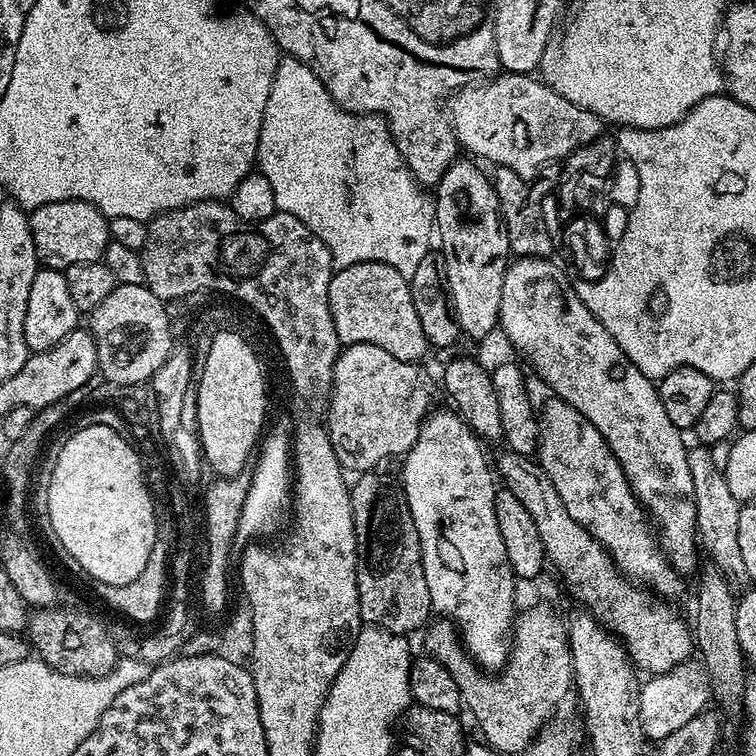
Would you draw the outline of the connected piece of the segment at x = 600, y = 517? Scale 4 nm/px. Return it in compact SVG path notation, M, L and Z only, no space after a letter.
M552 398L549 401L538 412L538 462L542 470L546 470L550 482L554 482L554 490L558 490L558 498L562 498L566 506L566 514L608 549L612 559L629 577L647 582L661 597L682 595L685 577L668 564L649 513L634 494L606 438L602 438L592 423L565 400Z

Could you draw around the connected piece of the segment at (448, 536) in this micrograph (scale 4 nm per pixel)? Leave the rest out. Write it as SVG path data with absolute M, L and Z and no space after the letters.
M455 410L435 412L425 419L414 446L402 460L402 487L410 506L410 514L414 518L414 526L418 530L430 602L441 617L458 625L468 655L481 669L500 670L508 663L512 629L518 615L518 577L512 572L510 558L506 558L506 545L502 543L502 534L498 530L498 514L494 514L498 480L490 460L484 457L485 445L481 437L472 431L460 413Z

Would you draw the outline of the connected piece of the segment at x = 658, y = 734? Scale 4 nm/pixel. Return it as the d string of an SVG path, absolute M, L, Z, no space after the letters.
M699 663L680 664L674 670L657 676L649 675L647 679L640 685L640 720L644 723L644 734L649 741L664 740L670 734L674 734L674 730L686 726L690 718L701 715L709 707L708 673Z

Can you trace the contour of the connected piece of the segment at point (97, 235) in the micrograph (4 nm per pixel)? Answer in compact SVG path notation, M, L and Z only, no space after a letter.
M67 200L50 202L31 209L28 225L34 238L37 261L46 268L66 269L79 264L103 261L104 251L110 247L109 217L104 216L90 202Z

